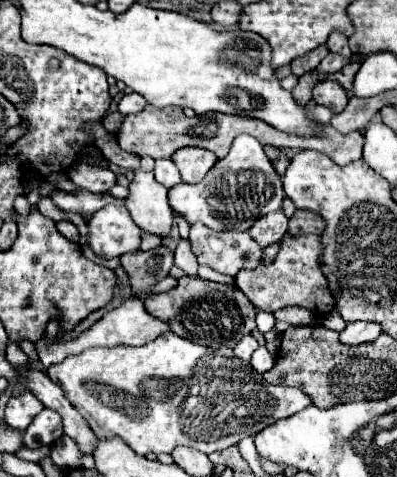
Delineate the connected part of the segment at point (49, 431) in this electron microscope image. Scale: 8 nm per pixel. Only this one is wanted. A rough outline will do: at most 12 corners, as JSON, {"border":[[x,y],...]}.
{"border":[[44,409],[26,429],[24,445],[40,449],[62,437],[62,417]]}

